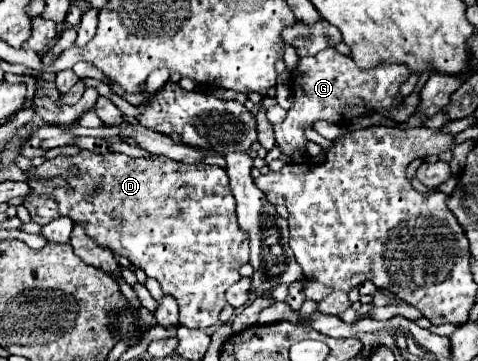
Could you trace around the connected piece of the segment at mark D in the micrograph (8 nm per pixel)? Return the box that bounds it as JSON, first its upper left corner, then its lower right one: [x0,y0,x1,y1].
[24,150,248,328]

